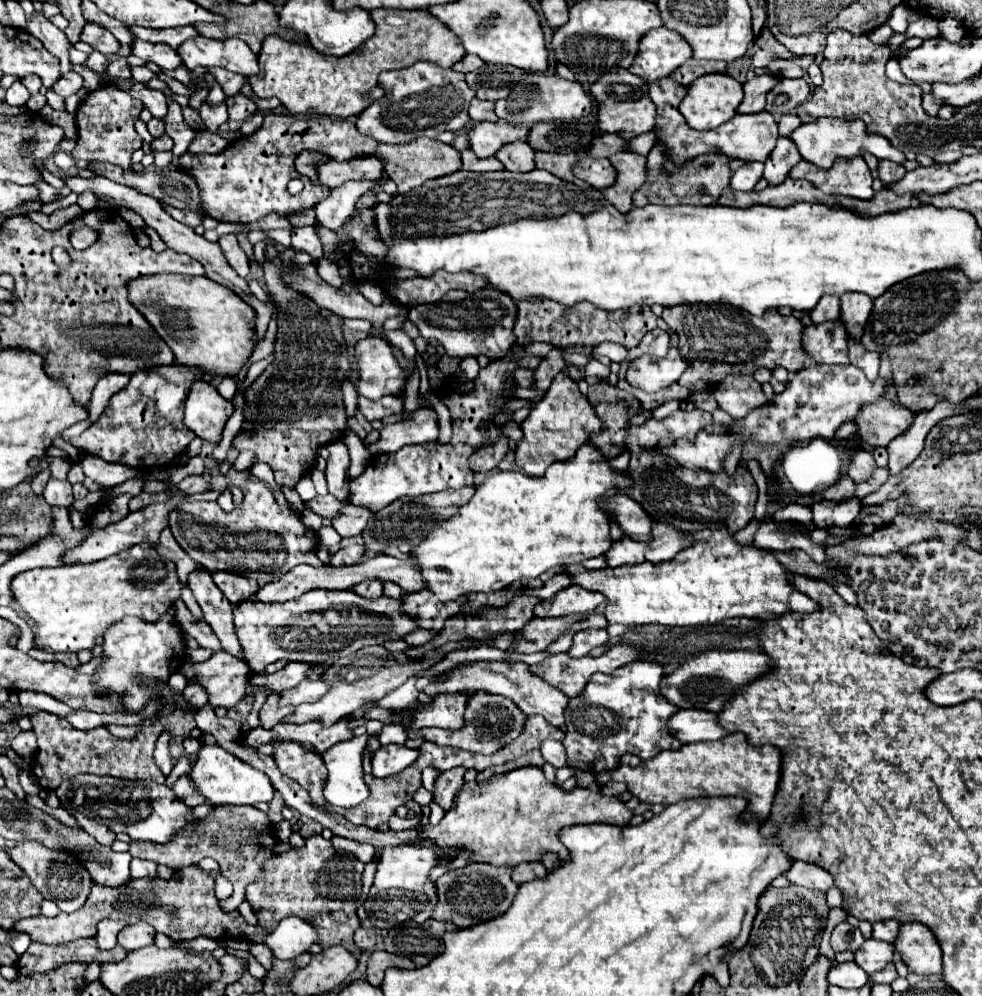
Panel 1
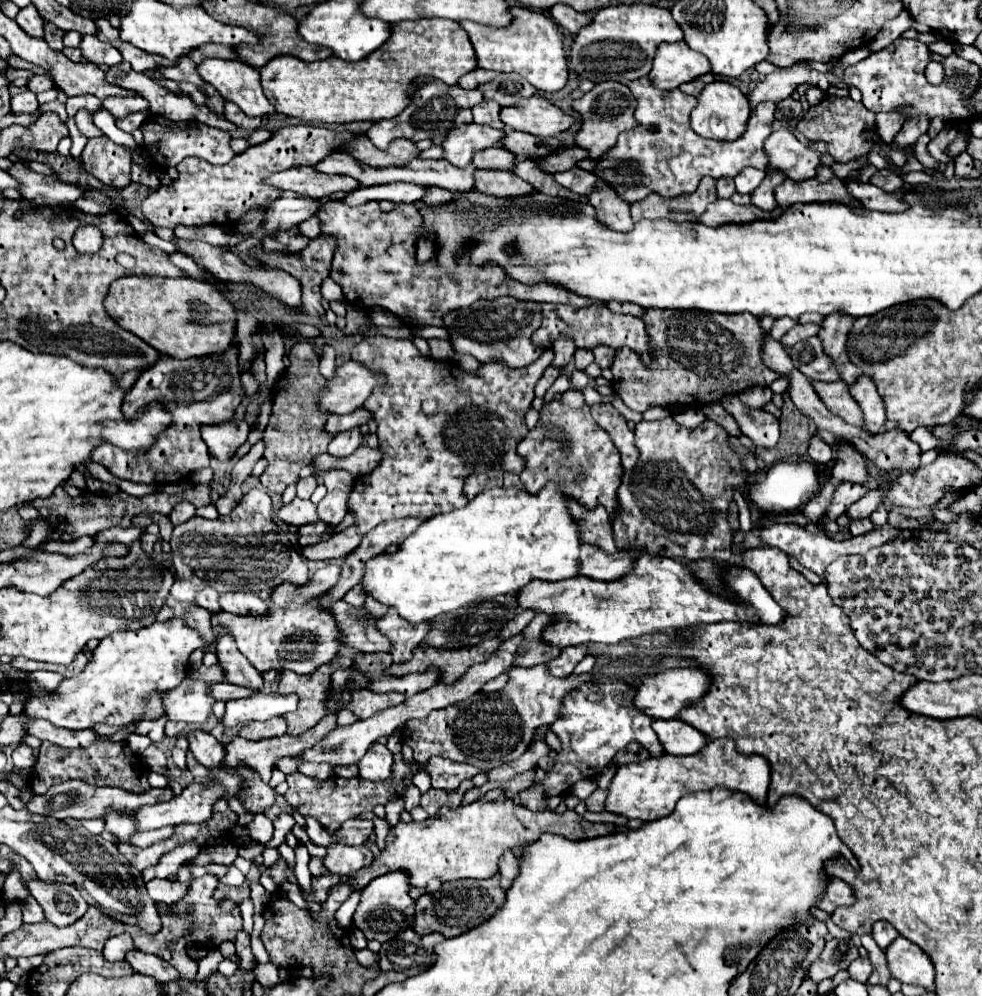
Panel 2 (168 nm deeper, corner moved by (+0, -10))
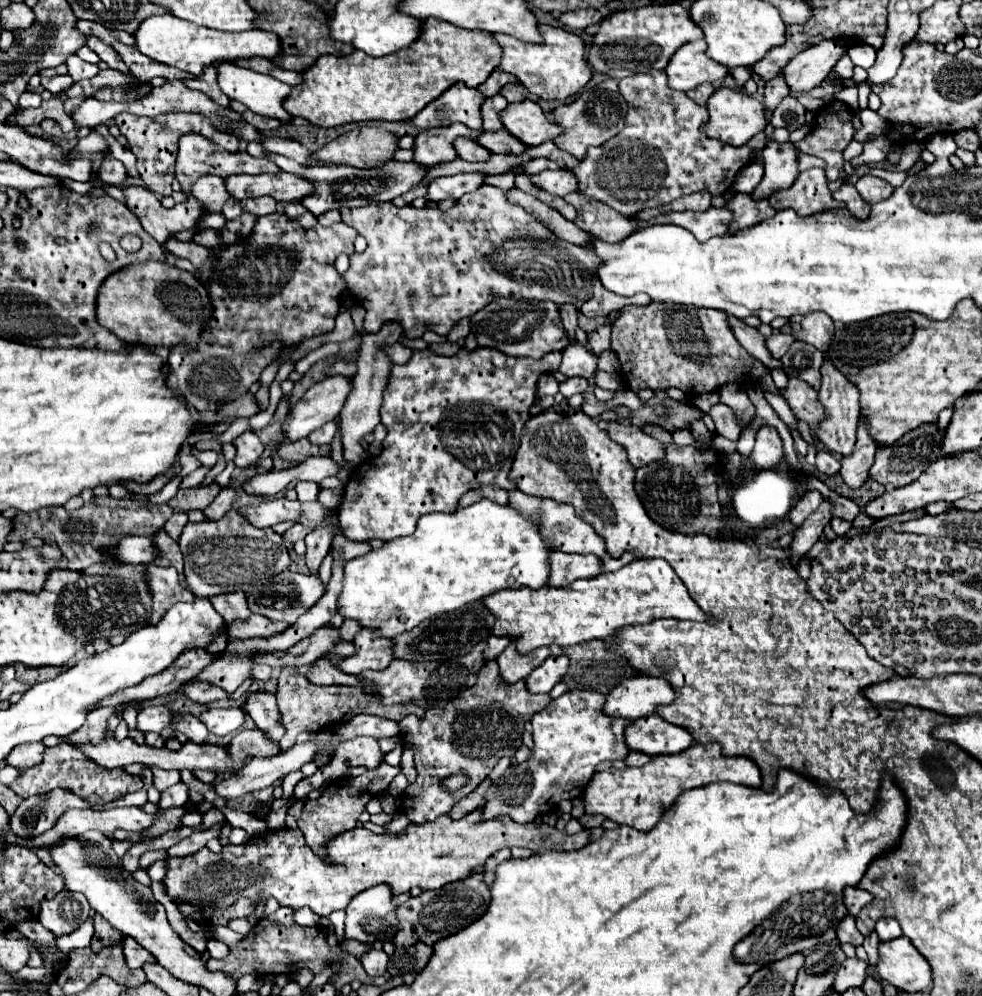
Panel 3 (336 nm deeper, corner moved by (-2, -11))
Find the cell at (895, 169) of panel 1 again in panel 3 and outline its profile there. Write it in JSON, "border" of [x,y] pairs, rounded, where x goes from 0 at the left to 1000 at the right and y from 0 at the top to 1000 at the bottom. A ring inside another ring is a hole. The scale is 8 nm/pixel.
{"border":[[[882,176],[878,180],[874,180],[872,184],[872,190],[874,194],[878,196],[878,200],[884,204],[884,206],[890,206],[894,202],[900,202],[908,196],[908,186],[902,184],[900,180],[894,180],[894,178],[888,178],[888,176]]]}

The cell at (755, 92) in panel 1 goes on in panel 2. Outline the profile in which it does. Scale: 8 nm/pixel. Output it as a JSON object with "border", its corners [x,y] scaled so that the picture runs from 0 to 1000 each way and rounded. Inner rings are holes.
{"border":[[[811,62],[809,66],[782,74],[776,82],[770,84],[770,88],[762,94],[762,102],[764,102],[764,110],[768,112],[772,104],[776,102],[786,102],[792,104],[794,100],[802,98],[811,86],[819,84],[825,80],[825,68],[821,66],[821,62]]]}

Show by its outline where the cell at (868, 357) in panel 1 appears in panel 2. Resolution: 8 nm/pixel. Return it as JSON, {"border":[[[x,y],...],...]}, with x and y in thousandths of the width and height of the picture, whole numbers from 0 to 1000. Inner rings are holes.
{"border":[[[878,376],[866,388],[866,394],[870,396],[870,402],[874,402],[874,406],[878,408],[878,414],[880,414],[880,420],[882,420],[882,432],[886,436],[898,434],[896,430],[900,428],[900,422],[902,422],[900,402],[898,402],[898,398],[892,392],[890,382],[884,380],[882,376]]]}

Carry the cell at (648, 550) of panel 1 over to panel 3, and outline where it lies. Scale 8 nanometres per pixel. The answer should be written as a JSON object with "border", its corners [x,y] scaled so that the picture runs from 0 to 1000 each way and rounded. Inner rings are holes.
{"border":[[[560,555],[558,559],[560,575],[558,575],[558,589],[574,589],[587,581],[601,581],[603,577],[611,577],[611,561],[607,557],[582,557],[582,555]]]}

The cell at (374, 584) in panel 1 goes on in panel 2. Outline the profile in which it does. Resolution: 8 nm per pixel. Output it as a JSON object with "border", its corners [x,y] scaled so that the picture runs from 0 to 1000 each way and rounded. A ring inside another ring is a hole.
{"border":[[[342,602],[338,604],[336,614],[344,624],[346,643],[352,649],[358,649],[369,655],[397,655],[399,647],[383,631],[385,620],[375,618],[371,610],[365,610],[365,616],[358,616],[352,602]]]}

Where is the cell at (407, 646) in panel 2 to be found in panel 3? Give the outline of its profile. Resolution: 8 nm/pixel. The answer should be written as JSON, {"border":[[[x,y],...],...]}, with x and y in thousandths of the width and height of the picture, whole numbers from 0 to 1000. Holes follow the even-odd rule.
{"border":[[[367,634],[358,646],[363,654],[344,664],[344,670],[354,678],[365,678],[371,672],[387,674],[399,664],[399,644],[381,640],[381,634]]]}

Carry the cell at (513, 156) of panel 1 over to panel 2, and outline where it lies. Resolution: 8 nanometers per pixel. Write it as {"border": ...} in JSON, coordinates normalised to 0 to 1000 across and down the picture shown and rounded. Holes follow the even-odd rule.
{"border":[[[499,149],[493,153],[483,155],[483,167],[487,169],[497,169],[497,171],[517,171],[523,173],[525,171],[525,157],[519,155],[513,149]]]}

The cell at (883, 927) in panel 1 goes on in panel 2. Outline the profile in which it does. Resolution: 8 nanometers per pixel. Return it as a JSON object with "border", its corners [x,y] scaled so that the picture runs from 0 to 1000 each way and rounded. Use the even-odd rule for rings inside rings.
{"border":[[[894,924],[892,928],[890,928],[890,934],[888,934],[888,942],[892,944],[892,948],[898,952],[898,954],[902,954],[906,948],[908,948],[908,944],[914,940],[914,934],[906,928],[906,926],[902,926],[902,924]]]}

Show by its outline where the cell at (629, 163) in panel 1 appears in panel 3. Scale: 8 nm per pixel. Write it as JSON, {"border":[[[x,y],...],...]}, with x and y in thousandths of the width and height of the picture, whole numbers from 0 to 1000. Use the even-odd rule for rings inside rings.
{"border":[[[578,194],[578,196],[574,196],[574,202],[585,206],[589,212],[585,224],[593,232],[607,236],[607,240],[611,240],[611,242],[631,244],[640,236],[646,234],[644,224],[640,224],[637,216],[631,216],[629,212],[625,212],[623,208],[619,208],[607,200],[599,200],[591,194]]]}

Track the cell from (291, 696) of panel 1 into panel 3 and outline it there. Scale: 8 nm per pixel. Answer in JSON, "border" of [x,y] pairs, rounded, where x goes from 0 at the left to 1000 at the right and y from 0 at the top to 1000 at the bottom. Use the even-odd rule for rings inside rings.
{"border":[[[212,712],[202,720],[216,738],[232,738],[246,730],[248,712]]]}

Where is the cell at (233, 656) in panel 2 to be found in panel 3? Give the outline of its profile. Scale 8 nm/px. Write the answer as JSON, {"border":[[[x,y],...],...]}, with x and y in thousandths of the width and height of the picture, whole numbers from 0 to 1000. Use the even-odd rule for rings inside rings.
{"border":[[[275,696],[255,698],[251,708],[248,708],[248,712],[253,714],[253,718],[261,726],[261,730],[271,738],[273,744],[285,746],[285,742],[289,740],[291,732],[287,730],[285,714],[283,714],[279,698],[275,698]]]}

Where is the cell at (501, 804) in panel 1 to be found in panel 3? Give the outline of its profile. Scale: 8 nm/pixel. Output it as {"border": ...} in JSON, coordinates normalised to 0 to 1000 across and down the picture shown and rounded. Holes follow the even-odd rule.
{"border":[[[489,812],[481,814],[479,818],[470,820],[468,824],[462,824],[456,818],[448,818],[442,824],[436,824],[432,828],[415,828],[409,836],[403,836],[403,838],[399,838],[399,836],[383,838],[371,830],[367,830],[367,832],[363,830],[363,832],[350,834],[350,836],[342,838],[340,842],[336,842],[332,848],[330,860],[326,860],[324,856],[320,856],[314,850],[305,832],[287,830],[287,832],[263,838],[246,848],[230,848],[230,850],[226,850],[224,856],[216,856],[214,852],[208,850],[200,858],[181,860],[181,862],[175,860],[169,866],[169,879],[167,879],[165,887],[167,887],[167,893],[175,905],[193,907],[193,909],[200,909],[202,913],[218,911],[218,909],[224,913],[230,913],[230,911],[238,909],[244,901],[253,901],[263,911],[267,903],[279,901],[287,911],[297,911],[299,915],[305,911],[316,911],[322,919],[332,921],[342,913],[352,913],[352,909],[356,907],[356,903],[360,899],[365,899],[367,895],[371,895],[375,891],[387,889],[387,887],[397,889],[399,899],[413,897],[420,891],[448,893],[454,887],[473,883],[473,879],[477,879],[483,870],[493,870],[495,862],[499,858],[503,858],[505,854],[509,854],[511,850],[538,850],[544,856],[560,854],[560,852],[585,854],[585,852],[593,852],[601,842],[597,832],[587,836],[587,838],[576,838],[574,834],[566,834],[564,830],[550,828],[548,830],[550,846],[534,846],[534,828],[521,826],[521,822],[501,822],[501,824],[491,824],[491,826],[487,822],[489,822]]]}

